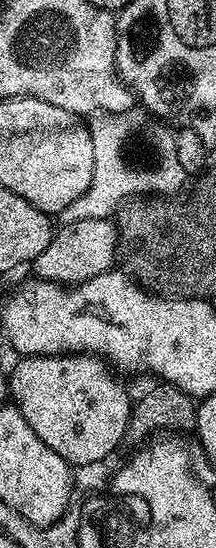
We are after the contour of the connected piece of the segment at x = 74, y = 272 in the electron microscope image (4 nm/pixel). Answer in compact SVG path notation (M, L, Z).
M85 218L72 224L63 224L60 229L60 232L58 229L52 235L49 246L45 246L45 250L41 250L33 261L34 275L38 279L60 286L74 286L116 267L119 232L110 219Z

